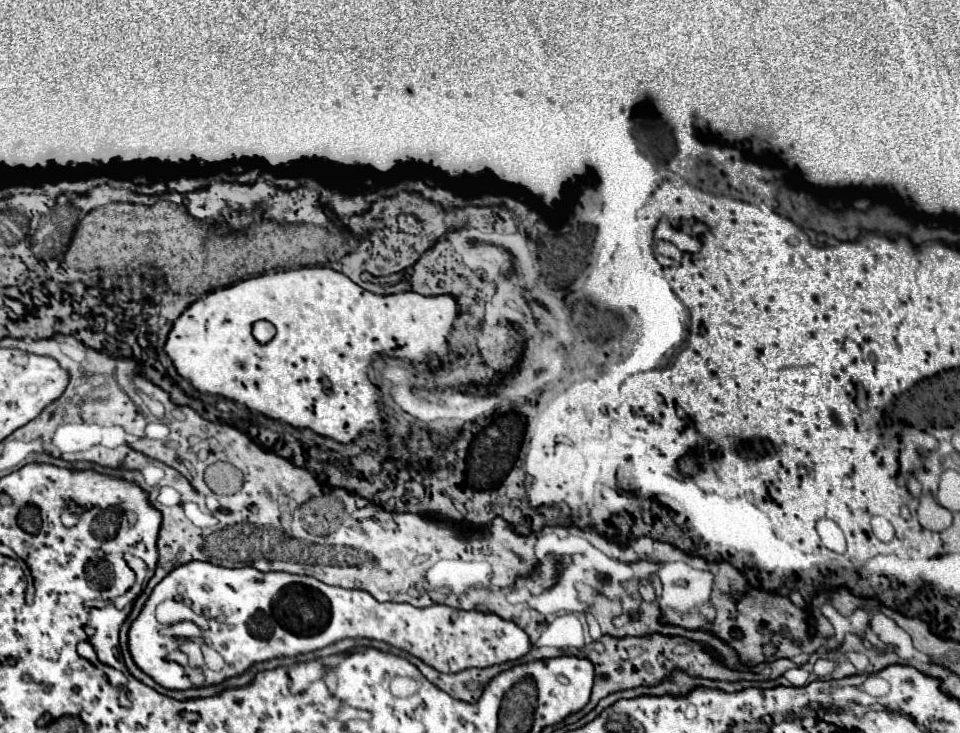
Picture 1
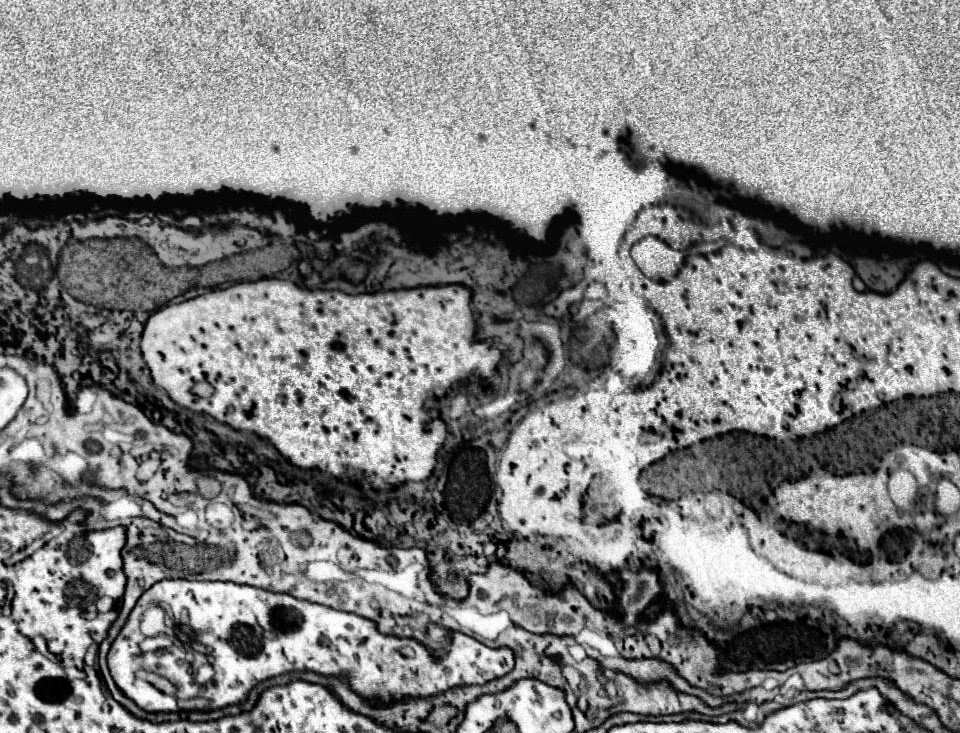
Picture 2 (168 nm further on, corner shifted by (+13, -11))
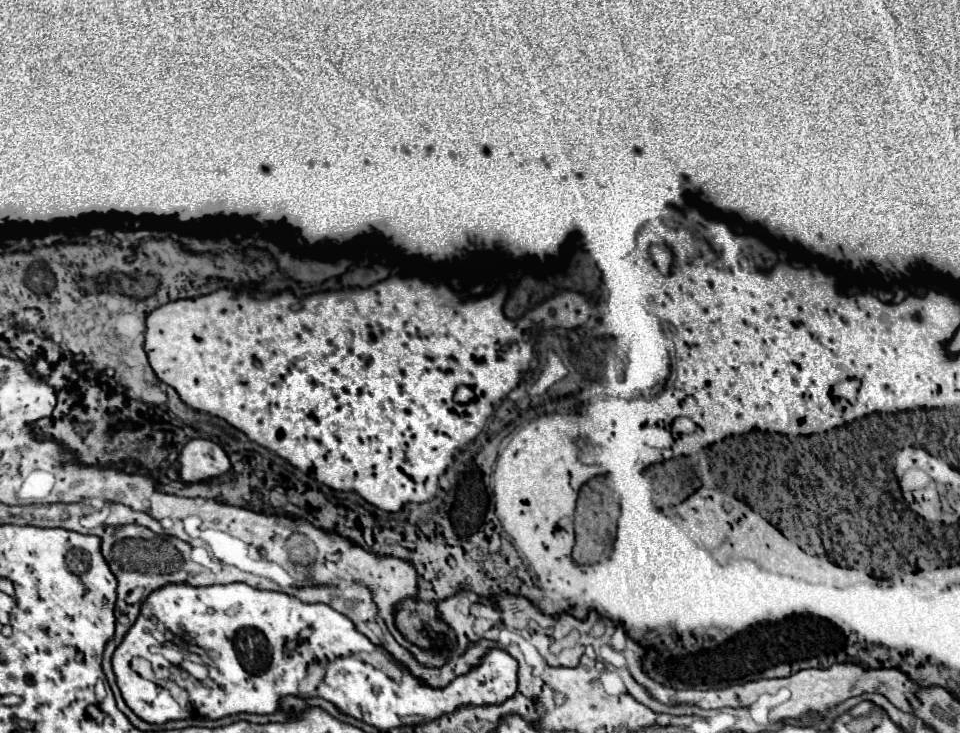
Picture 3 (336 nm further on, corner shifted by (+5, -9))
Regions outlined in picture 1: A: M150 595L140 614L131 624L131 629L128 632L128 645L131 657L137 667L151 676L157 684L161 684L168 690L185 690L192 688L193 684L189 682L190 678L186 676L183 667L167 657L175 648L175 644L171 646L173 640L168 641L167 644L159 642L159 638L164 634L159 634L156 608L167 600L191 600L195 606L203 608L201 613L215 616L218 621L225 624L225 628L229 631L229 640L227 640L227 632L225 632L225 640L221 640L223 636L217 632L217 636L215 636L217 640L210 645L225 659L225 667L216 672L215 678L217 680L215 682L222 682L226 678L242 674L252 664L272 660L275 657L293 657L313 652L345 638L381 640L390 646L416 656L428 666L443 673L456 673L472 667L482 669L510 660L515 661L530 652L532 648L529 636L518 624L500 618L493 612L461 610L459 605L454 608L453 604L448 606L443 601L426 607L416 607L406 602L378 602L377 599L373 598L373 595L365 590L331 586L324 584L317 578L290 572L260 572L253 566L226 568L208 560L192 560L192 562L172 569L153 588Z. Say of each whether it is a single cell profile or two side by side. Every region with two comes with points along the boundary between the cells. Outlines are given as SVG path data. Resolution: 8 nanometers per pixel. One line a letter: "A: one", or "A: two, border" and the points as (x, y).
A: one

